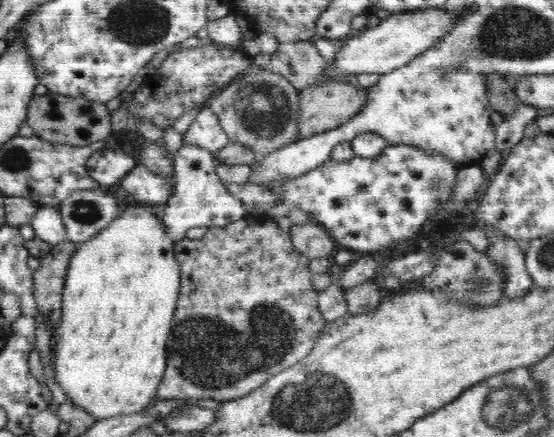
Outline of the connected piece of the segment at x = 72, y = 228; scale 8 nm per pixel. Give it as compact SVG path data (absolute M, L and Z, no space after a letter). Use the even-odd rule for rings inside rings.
M100 188L71 193L56 207L65 225L67 240L76 244L90 242L119 217L122 202Z

